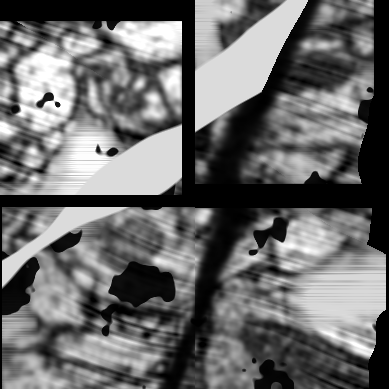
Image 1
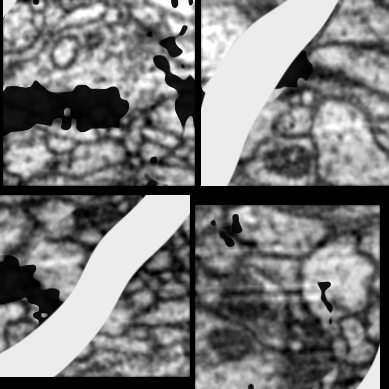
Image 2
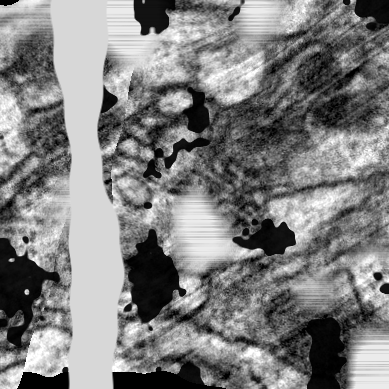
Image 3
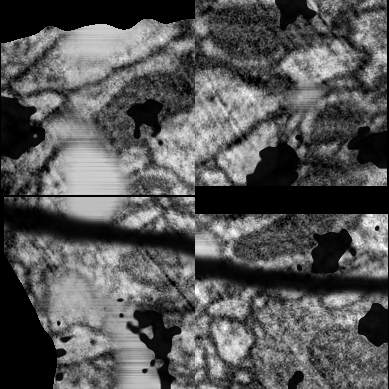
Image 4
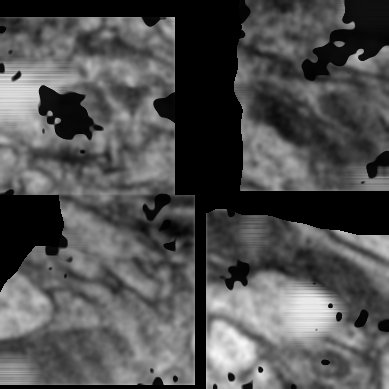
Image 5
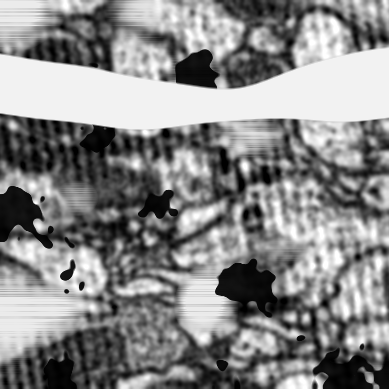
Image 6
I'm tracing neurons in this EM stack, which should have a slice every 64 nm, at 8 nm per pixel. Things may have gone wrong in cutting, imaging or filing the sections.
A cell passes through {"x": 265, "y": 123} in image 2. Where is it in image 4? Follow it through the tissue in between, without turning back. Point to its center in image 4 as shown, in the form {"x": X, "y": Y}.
{"x": 213, "y": 108}

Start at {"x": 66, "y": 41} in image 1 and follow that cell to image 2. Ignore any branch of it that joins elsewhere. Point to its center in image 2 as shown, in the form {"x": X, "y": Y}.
{"x": 299, "y": 121}

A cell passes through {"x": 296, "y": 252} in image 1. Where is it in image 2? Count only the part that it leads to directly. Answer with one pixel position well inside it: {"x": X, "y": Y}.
{"x": 62, "y": 267}

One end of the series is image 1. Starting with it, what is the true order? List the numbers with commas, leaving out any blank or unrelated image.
1, 5, 4, 6, 3, 2

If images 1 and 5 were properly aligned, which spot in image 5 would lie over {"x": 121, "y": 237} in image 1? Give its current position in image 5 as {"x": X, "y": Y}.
{"x": 91, "y": 90}

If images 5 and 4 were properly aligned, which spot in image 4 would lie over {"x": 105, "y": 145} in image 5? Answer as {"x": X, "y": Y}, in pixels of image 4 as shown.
{"x": 131, "y": 292}

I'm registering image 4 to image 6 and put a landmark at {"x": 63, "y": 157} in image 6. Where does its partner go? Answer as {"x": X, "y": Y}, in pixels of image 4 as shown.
{"x": 330, "y": 169}

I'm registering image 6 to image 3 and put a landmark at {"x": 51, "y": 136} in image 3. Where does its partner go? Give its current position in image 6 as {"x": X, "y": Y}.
{"x": 279, "y": 125}

